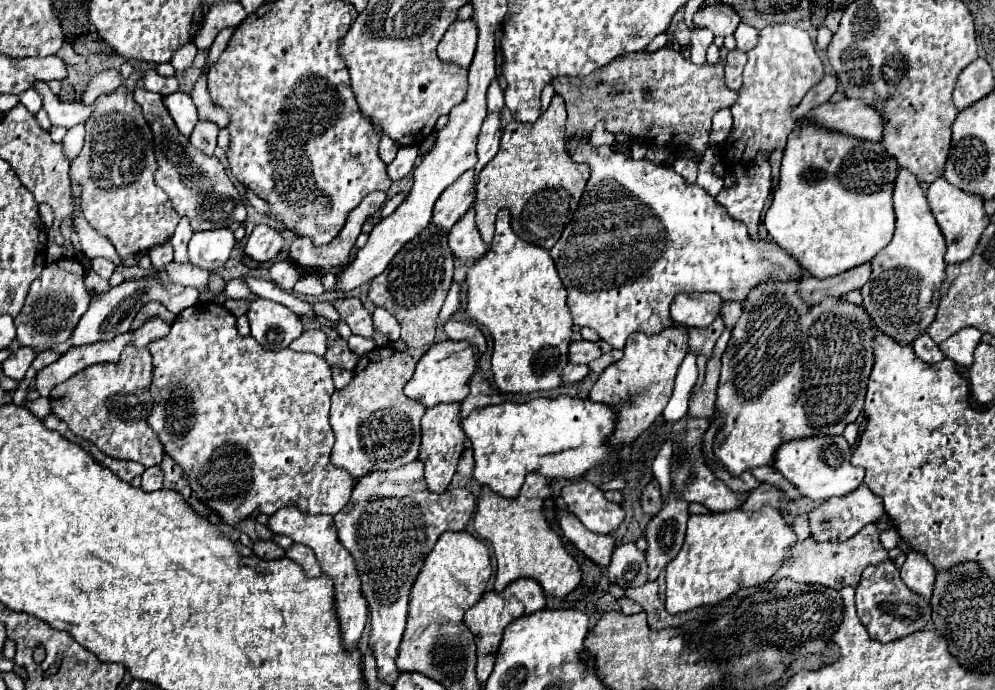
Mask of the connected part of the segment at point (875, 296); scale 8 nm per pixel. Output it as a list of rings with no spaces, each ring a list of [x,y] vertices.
[[[898,167],[892,201],[896,215],[894,237],[872,259],[870,279],[860,291],[864,297],[864,309],[872,317],[874,325],[900,343],[912,343],[926,331],[936,315],[932,301],[934,293],[944,281],[946,243],[940,227],[934,223],[934,215],[928,207],[924,191],[906,167]]]

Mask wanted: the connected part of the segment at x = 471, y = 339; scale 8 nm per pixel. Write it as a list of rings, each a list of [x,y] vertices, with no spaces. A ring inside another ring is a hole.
[[[450,319],[444,325],[444,331],[448,335],[448,339],[462,339],[468,343],[474,343],[474,347],[478,347],[480,353],[486,351],[486,339],[482,335],[482,331],[466,321],[458,321],[458,319]]]

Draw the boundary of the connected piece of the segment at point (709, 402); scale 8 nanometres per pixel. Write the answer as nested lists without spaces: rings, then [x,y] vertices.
[[[726,329],[720,339],[716,341],[716,347],[712,351],[712,357],[708,359],[706,365],[706,379],[704,385],[700,387],[700,391],[694,395],[694,399],[690,401],[690,409],[686,413],[688,419],[700,419],[700,417],[712,417],[712,409],[714,409],[714,399],[716,399],[716,387],[718,387],[718,377],[720,377],[720,359],[728,347],[728,339],[730,339],[730,331]]]

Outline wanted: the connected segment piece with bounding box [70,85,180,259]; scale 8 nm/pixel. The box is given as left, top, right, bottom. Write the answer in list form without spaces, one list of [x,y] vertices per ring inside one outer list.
[[[120,85],[116,91],[100,95],[92,107],[94,111],[86,119],[84,147],[78,159],[70,163],[70,179],[80,187],[80,209],[88,223],[114,243],[122,259],[134,257],[140,251],[166,243],[180,215],[176,215],[168,195],[154,181],[158,163],[152,129],[132,93]]]

